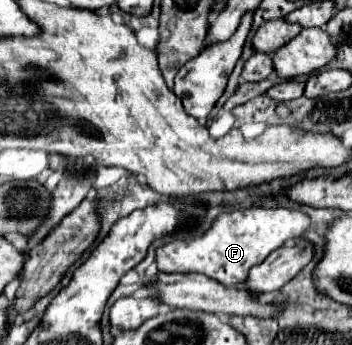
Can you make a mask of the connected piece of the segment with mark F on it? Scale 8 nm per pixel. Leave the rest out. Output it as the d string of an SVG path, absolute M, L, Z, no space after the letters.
M244 208L218 214L210 228L192 238L176 238L158 246L158 270L172 272L198 272L218 280L224 286L245 289L248 270L266 260L266 256L288 240L298 240L310 228L310 216L290 208Z

